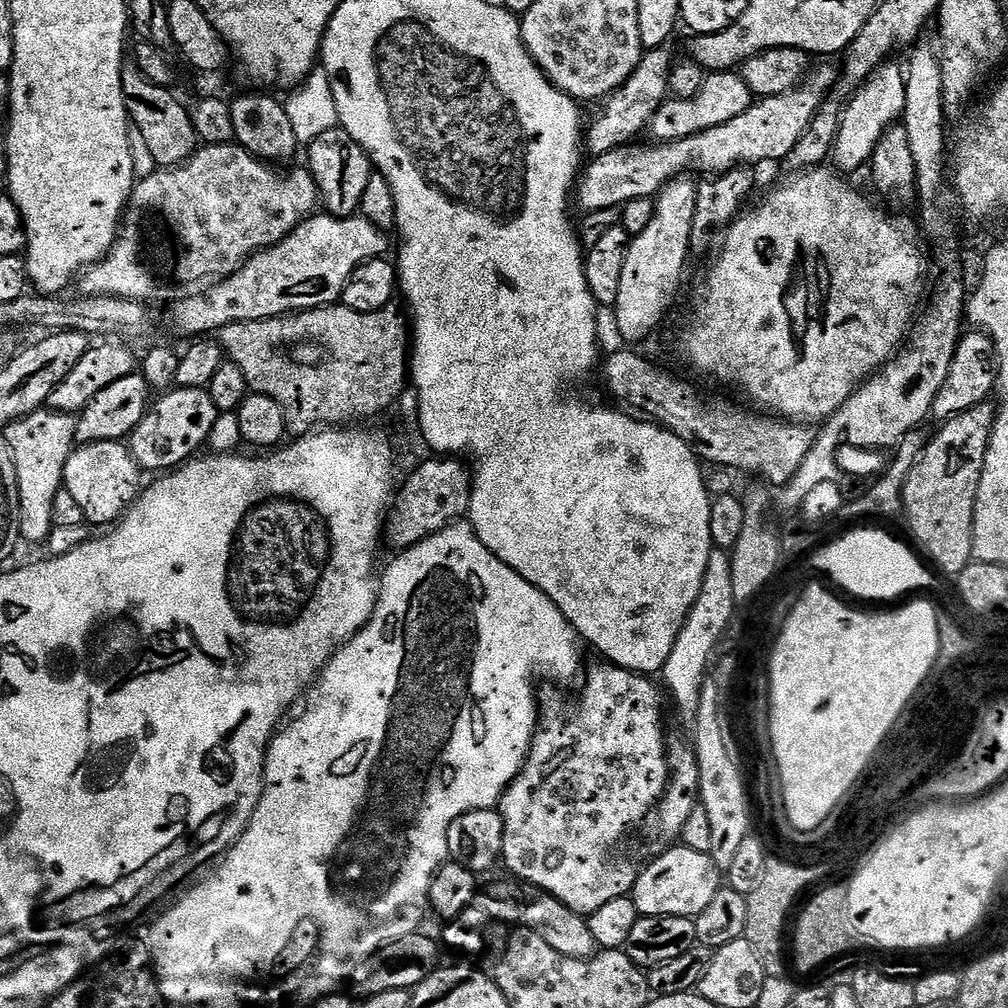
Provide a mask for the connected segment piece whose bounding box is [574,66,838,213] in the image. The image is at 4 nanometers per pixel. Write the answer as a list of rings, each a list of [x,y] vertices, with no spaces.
[[[815,67],[800,86],[784,95],[761,97],[733,121],[722,126],[711,127],[672,143],[658,142],[644,148],[634,144],[615,148],[601,156],[592,156],[578,177],[574,189],[575,203],[580,203],[585,213],[610,210],[637,198],[658,196],[665,185],[689,173],[686,171],[692,167],[704,172],[700,174],[720,175],[739,166],[785,161],[816,117],[837,79],[835,67]]]

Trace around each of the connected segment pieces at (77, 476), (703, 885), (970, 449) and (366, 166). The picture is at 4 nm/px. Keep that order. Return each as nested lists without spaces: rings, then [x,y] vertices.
[[[118,440],[80,444],[73,447],[64,471],[64,487],[78,501],[89,525],[111,526],[124,515],[142,491],[142,469],[134,462],[127,443]]]
[[[683,846],[663,849],[657,860],[652,860],[648,868],[641,867],[636,877],[636,885],[630,893],[638,906],[641,916],[691,916],[695,918],[706,910],[706,905],[714,899],[714,894],[722,887],[722,872],[716,868],[708,853],[690,850]]]
[[[985,402],[961,416],[945,419],[940,433],[925,443],[920,459],[904,483],[903,519],[908,519],[913,538],[924,547],[923,555],[928,555],[952,578],[959,577],[961,570],[974,560],[972,531],[976,517],[976,495],[997,411],[995,403]]]
[[[338,126],[334,130],[326,130],[326,134],[321,134],[314,143],[307,145],[306,152],[306,167],[316,183],[318,200],[323,211],[330,216],[357,215],[366,182],[370,182],[374,174],[372,161],[362,150],[362,146],[358,146],[358,142],[354,142],[354,138],[350,138],[350,134],[346,134],[346,130]]]

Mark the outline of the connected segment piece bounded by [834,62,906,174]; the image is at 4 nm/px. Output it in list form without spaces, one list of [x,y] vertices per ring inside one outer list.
[[[885,62],[872,72],[872,77],[847,101],[842,112],[840,132],[834,145],[835,167],[841,173],[856,172],[867,165],[886,129],[897,123],[906,110],[906,72],[893,62]]]

